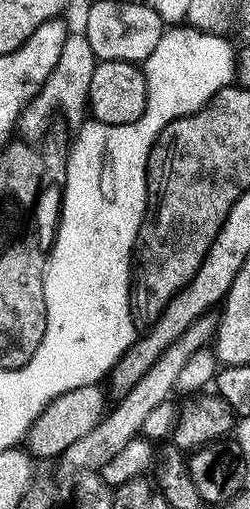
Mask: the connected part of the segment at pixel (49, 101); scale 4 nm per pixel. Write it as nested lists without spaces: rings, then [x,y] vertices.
[[[75,32],[68,33],[65,45],[61,48],[61,57],[57,59],[57,68],[53,68],[53,72],[49,72],[49,80],[45,80],[45,84],[39,89],[37,96],[33,96],[33,100],[29,100],[26,108],[19,113],[18,137],[23,137],[20,139],[31,144],[46,139],[43,137],[46,136],[51,121],[58,114],[64,114],[69,121],[75,122],[74,124],[82,123],[87,110],[89,80],[93,76],[96,61],[93,47],[89,44],[85,34],[83,32],[77,32],[77,34]]]

